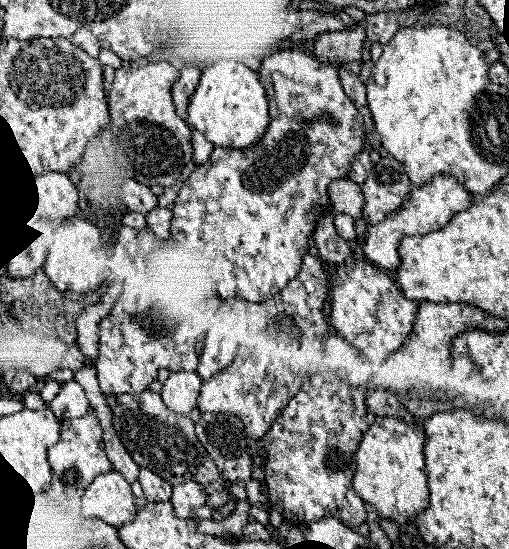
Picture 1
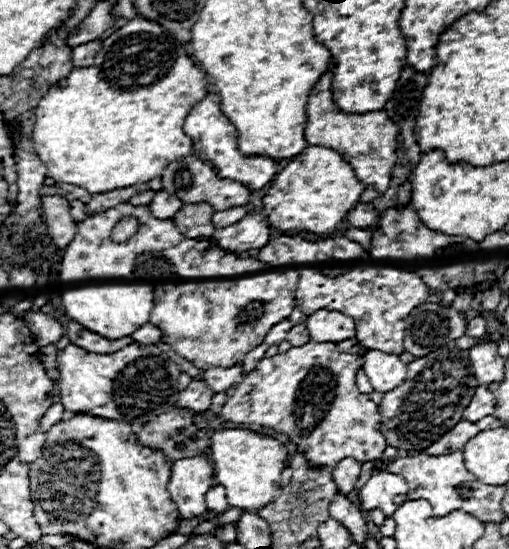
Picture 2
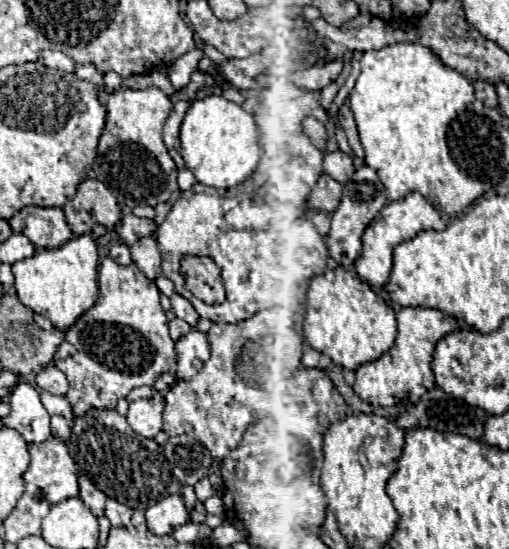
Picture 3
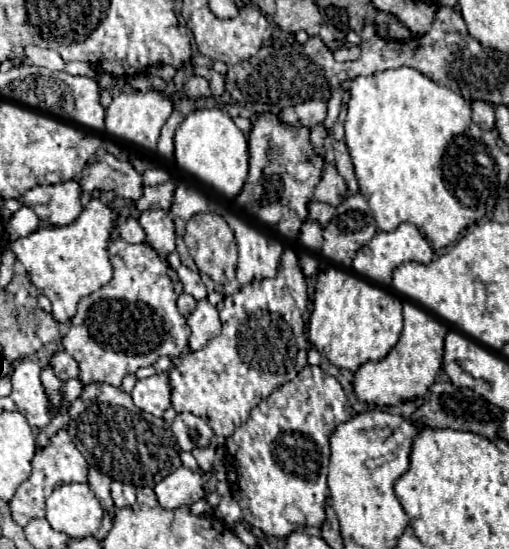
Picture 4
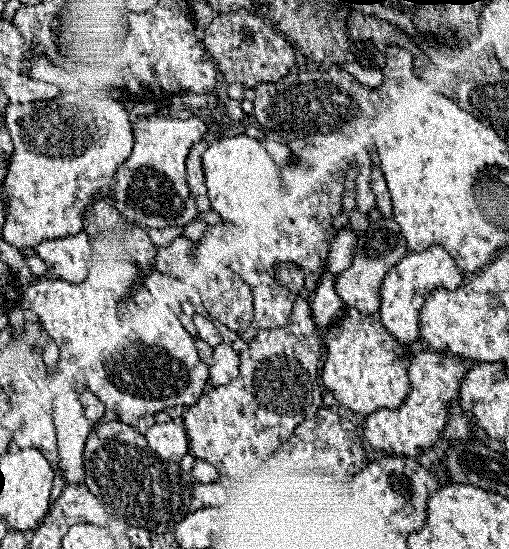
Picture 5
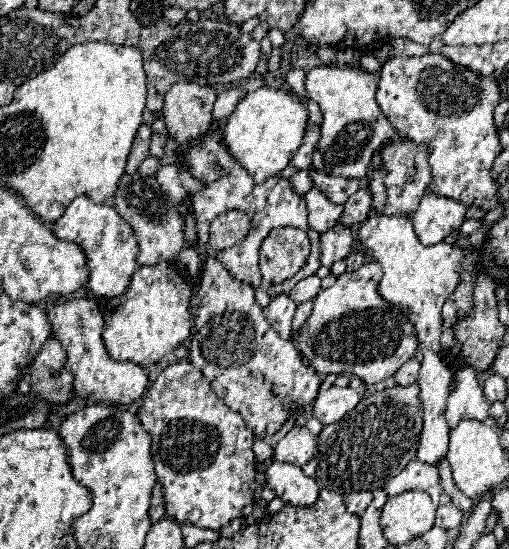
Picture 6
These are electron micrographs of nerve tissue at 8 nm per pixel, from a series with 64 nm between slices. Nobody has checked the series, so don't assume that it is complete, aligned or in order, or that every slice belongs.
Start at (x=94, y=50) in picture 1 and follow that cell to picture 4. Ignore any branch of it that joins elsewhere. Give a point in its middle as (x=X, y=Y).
(x=38, y=56)

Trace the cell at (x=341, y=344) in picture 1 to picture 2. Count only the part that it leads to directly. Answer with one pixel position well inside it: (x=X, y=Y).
(x=365, y=215)

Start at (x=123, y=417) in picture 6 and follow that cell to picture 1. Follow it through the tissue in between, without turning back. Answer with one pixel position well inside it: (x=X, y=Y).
(x=392, y=475)

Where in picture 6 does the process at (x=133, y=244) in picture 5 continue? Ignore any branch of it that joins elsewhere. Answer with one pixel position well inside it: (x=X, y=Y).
(x=356, y=210)

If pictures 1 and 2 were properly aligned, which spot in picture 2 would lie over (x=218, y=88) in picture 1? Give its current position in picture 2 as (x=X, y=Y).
(x=87, y=308)

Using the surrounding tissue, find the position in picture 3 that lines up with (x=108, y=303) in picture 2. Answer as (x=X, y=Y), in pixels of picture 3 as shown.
(x=207, y=139)

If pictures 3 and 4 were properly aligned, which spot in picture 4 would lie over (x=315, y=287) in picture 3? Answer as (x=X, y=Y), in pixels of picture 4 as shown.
(x=324, y=281)

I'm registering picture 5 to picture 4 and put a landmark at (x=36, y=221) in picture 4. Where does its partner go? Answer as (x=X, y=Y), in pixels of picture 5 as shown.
(x=43, y=273)

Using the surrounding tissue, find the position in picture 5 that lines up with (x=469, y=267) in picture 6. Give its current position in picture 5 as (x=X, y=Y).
(x=33, y=305)

